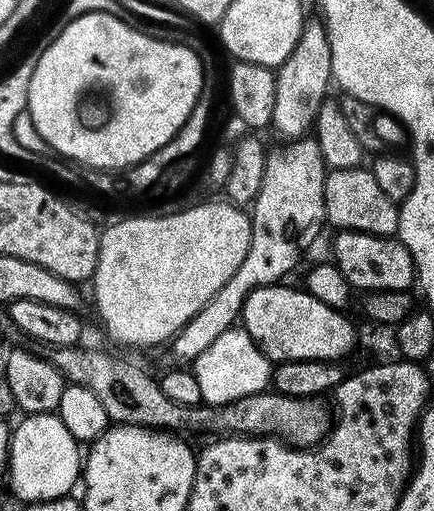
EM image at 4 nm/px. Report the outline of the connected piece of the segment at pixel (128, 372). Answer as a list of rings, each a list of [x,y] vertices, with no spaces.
[[[79,344],[49,348],[46,360],[64,376],[65,382],[89,388],[105,407],[109,422],[118,425],[175,431],[180,435],[189,429],[192,433],[216,433],[212,435],[247,435],[253,439],[270,437],[297,449],[319,446],[334,425],[333,414],[332,417],[328,414],[320,397],[287,397],[284,393],[265,391],[229,405],[174,403],[174,399],[162,392],[159,380],[155,376],[152,378],[142,366],[111,357],[108,353],[99,353],[96,349],[80,348]]]

